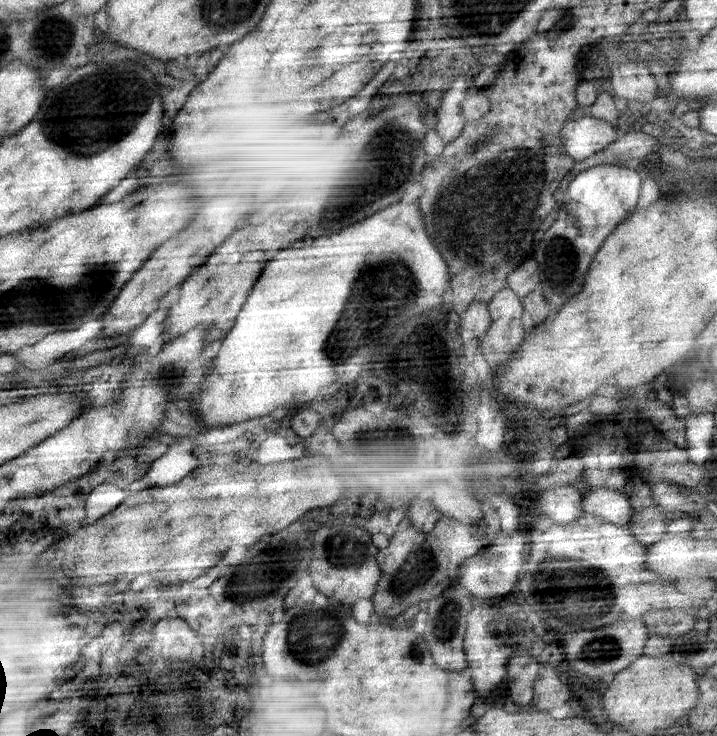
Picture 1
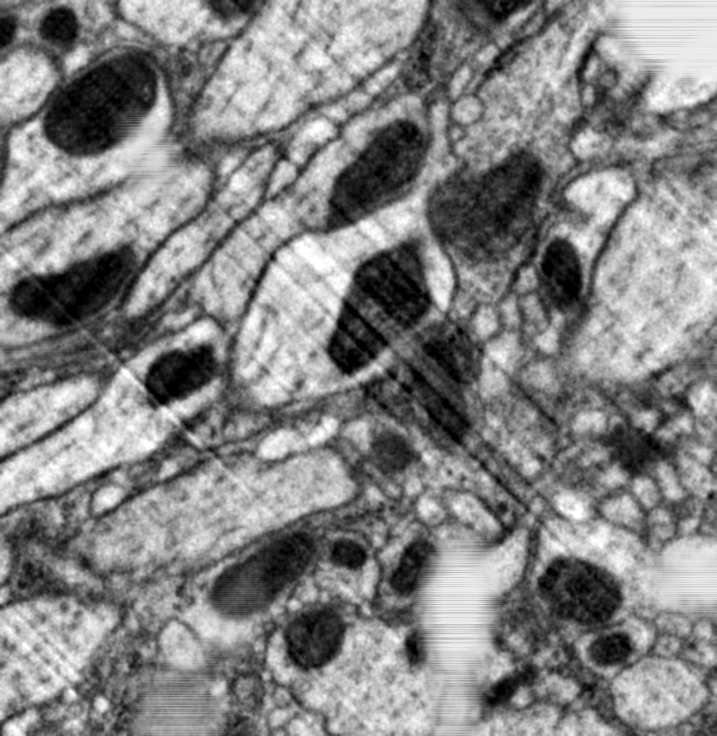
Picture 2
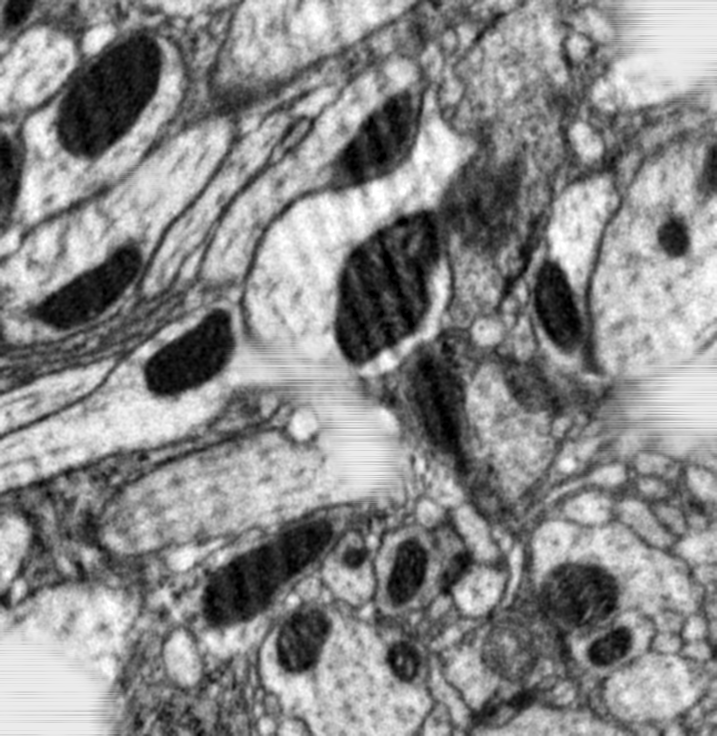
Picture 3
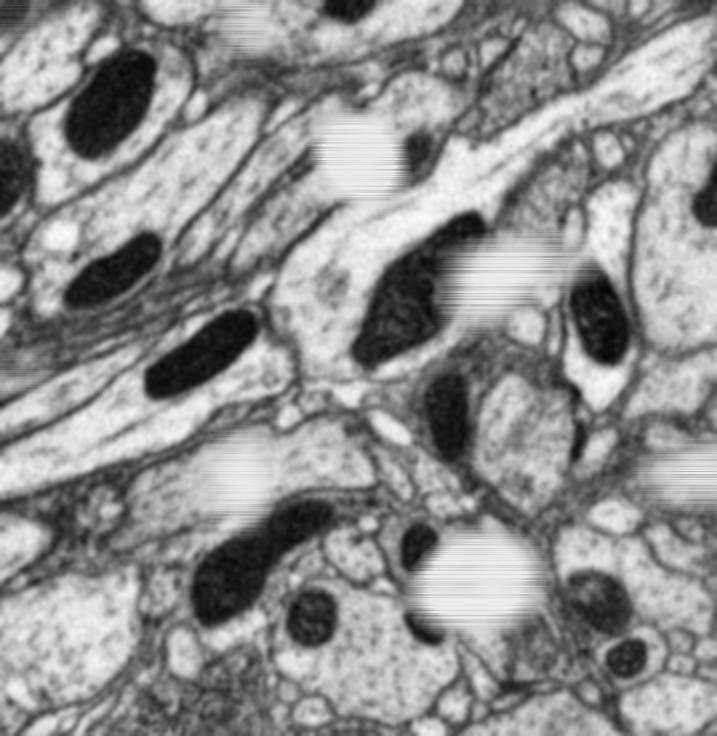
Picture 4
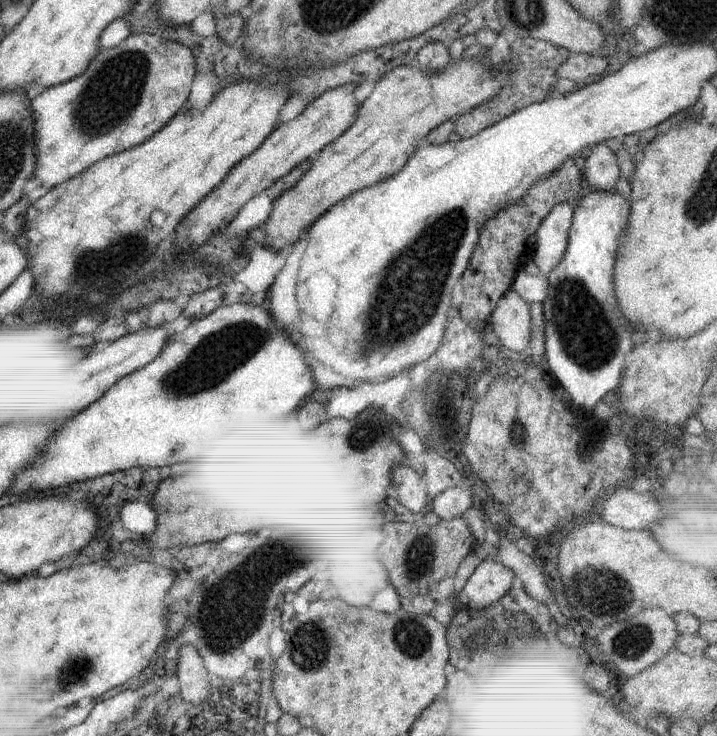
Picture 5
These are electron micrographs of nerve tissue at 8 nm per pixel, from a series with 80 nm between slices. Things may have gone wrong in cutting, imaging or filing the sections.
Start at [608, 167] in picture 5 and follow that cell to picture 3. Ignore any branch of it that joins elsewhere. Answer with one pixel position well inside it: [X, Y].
[587, 142]

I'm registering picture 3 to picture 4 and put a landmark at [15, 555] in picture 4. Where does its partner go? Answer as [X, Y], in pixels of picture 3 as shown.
[25, 547]

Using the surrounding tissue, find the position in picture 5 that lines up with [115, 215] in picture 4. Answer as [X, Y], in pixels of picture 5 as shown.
[104, 207]

